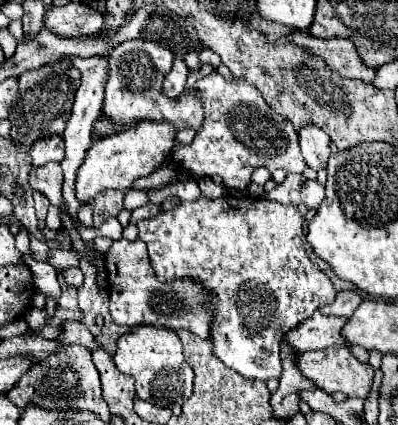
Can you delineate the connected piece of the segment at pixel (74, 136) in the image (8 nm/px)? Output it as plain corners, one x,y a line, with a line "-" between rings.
97,55
97,57
67,57
71,61
71,65
75,65
81,71
81,85
77,89
75,95
75,103
73,103
73,113
71,119
65,127
63,139
65,139
65,161
61,163
63,173
65,173
65,185
63,185
63,201
69,207
69,213
75,217
77,215
77,199
73,197
73,177
77,173
77,165
81,165
81,157
85,157
85,149
89,149
89,139
91,139
91,129
93,123
97,121
97,117
101,115
101,107
105,101
105,83
109,77
109,59
105,55

